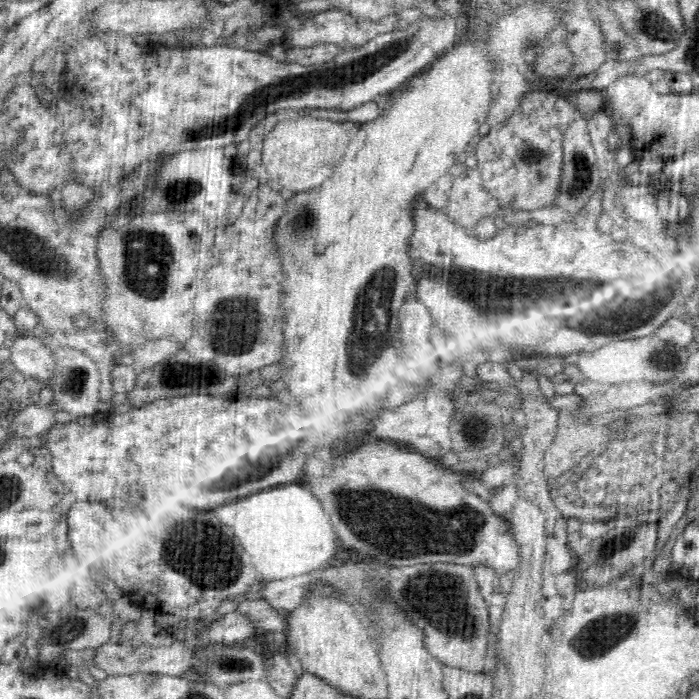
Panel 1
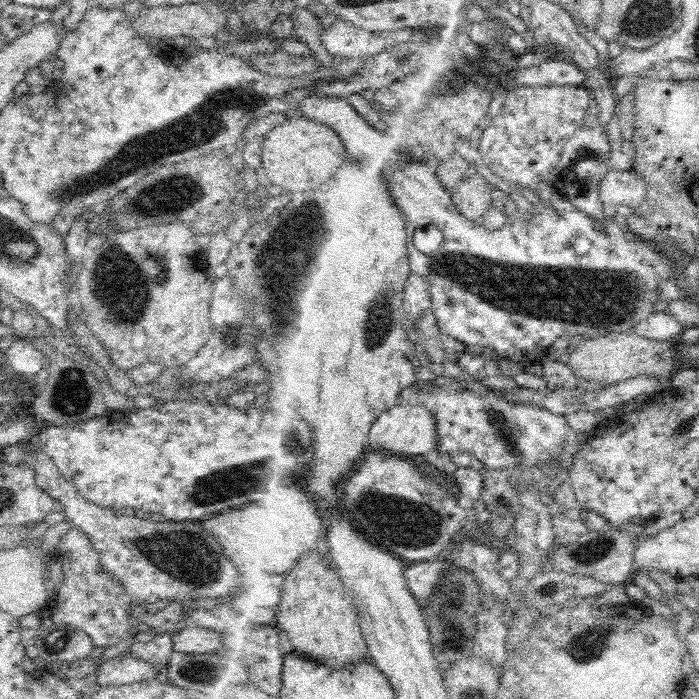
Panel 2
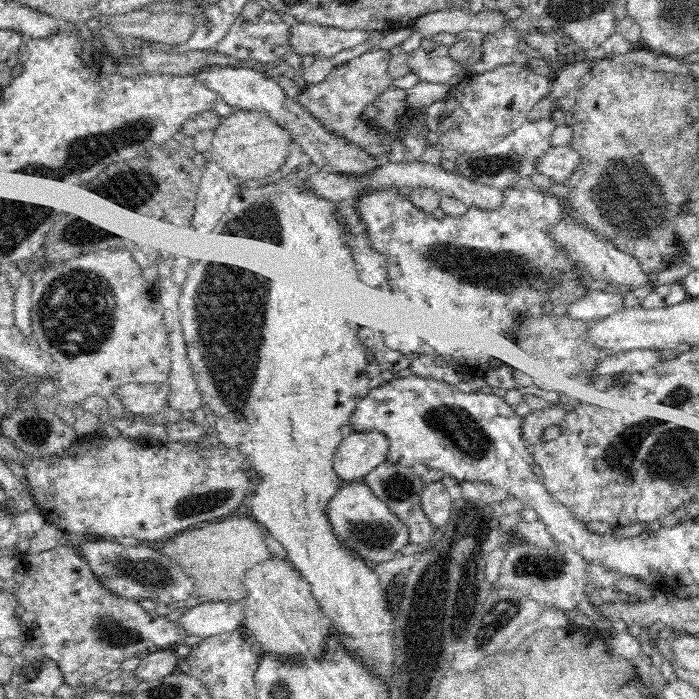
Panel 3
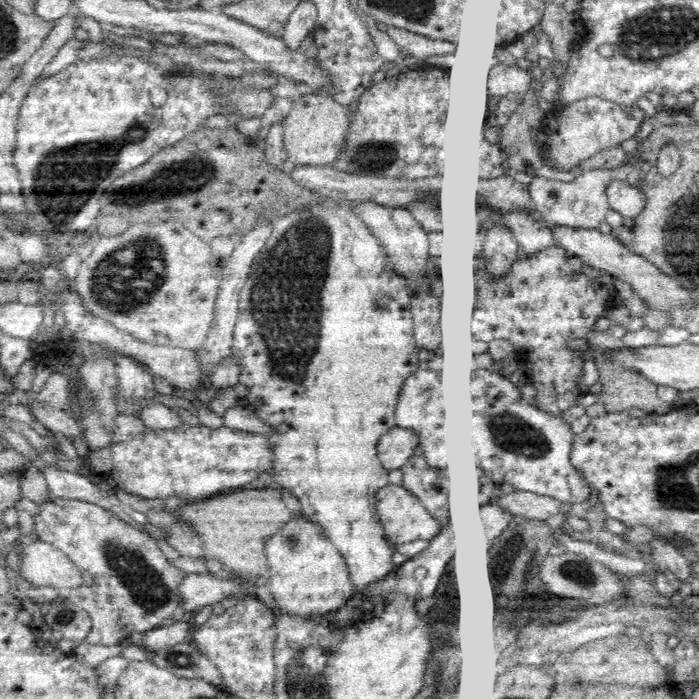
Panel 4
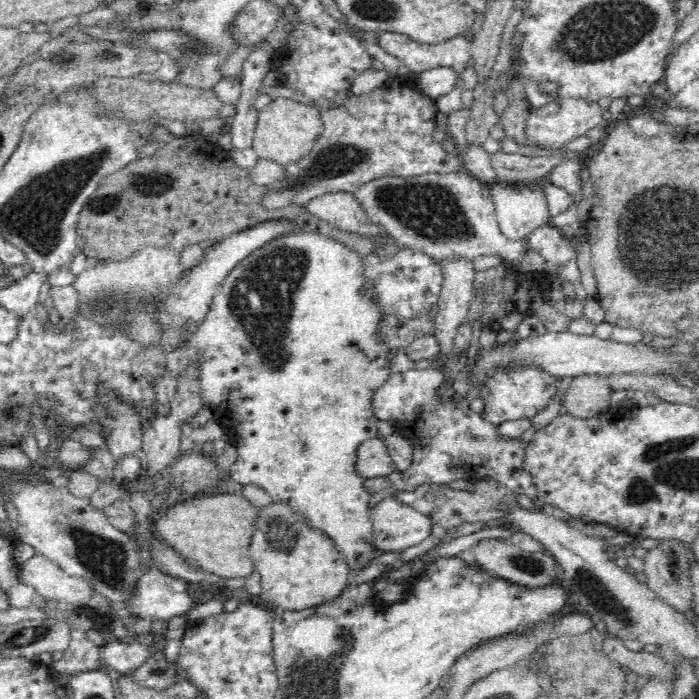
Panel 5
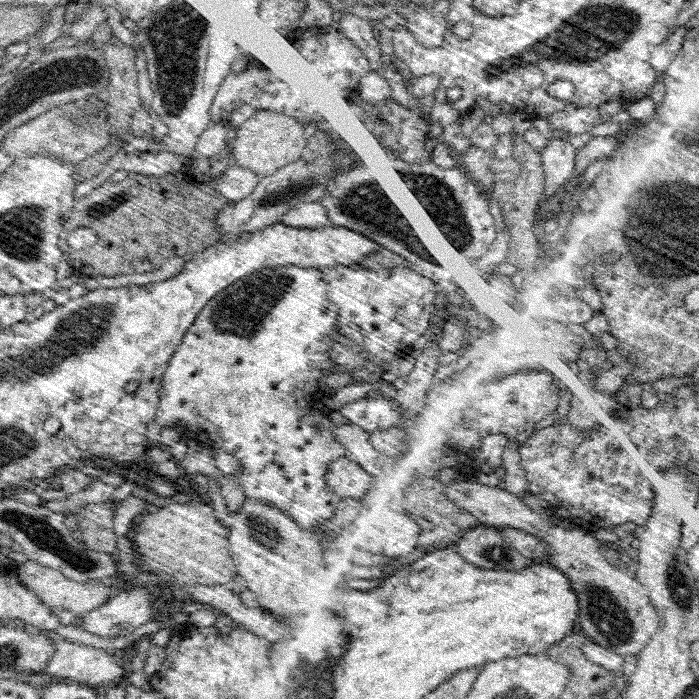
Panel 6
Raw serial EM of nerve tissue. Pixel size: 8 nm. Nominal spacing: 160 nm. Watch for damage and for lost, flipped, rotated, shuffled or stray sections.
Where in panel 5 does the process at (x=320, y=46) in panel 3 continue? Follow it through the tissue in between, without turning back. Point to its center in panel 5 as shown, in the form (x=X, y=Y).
(x=420, y=57)

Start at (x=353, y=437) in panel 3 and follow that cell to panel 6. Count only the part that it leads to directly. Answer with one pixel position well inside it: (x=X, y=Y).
(x=348, y=478)

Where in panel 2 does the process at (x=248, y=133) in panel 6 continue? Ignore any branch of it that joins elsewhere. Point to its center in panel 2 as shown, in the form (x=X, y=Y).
(x=299, y=155)

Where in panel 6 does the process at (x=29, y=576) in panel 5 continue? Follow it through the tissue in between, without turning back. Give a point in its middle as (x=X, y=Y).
(x=51, y=588)

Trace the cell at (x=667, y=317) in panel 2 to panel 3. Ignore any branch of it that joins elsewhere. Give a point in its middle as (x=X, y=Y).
(x=597, y=306)

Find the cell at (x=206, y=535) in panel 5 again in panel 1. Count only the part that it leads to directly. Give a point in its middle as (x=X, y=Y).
(x=285, y=529)

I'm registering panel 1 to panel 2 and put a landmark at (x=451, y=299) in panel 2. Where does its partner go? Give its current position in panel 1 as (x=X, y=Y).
(x=443, y=309)

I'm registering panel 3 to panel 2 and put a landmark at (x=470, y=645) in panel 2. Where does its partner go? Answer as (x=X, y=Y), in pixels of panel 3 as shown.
(x=445, y=659)

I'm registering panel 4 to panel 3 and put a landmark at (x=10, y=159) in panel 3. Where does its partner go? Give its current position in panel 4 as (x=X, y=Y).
(x=73, y=135)

